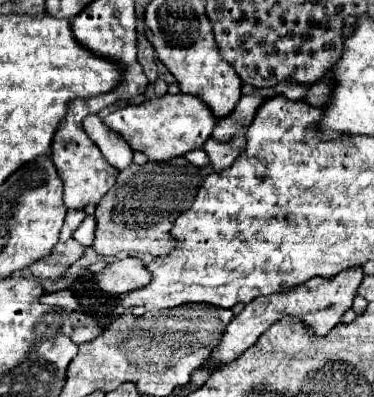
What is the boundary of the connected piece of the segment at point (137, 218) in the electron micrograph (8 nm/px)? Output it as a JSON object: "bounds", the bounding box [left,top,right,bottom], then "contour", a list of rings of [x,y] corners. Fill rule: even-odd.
{"bounds":[93,157,201,257],"contour":[[[185,157],[169,161],[147,161],[145,165],[131,163],[117,175],[117,183],[97,205],[97,231],[93,249],[99,255],[113,257],[117,253],[151,253],[157,257],[169,255],[177,239],[171,235],[175,219],[185,213],[201,189],[201,167],[189,163]]]}

